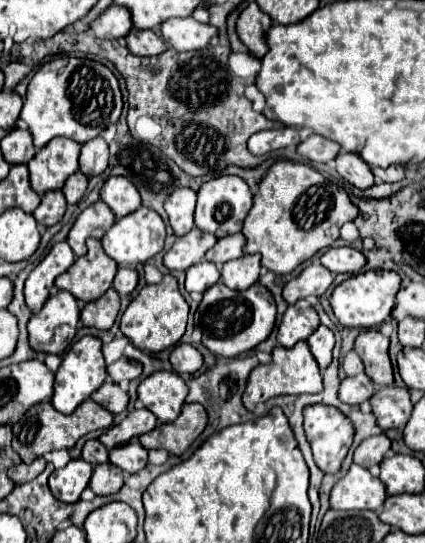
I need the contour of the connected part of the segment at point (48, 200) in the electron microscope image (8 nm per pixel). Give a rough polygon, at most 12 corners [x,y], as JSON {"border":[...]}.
{"border":[[52,190],[32,212],[42,228],[60,222],[66,212],[64,194]]}

